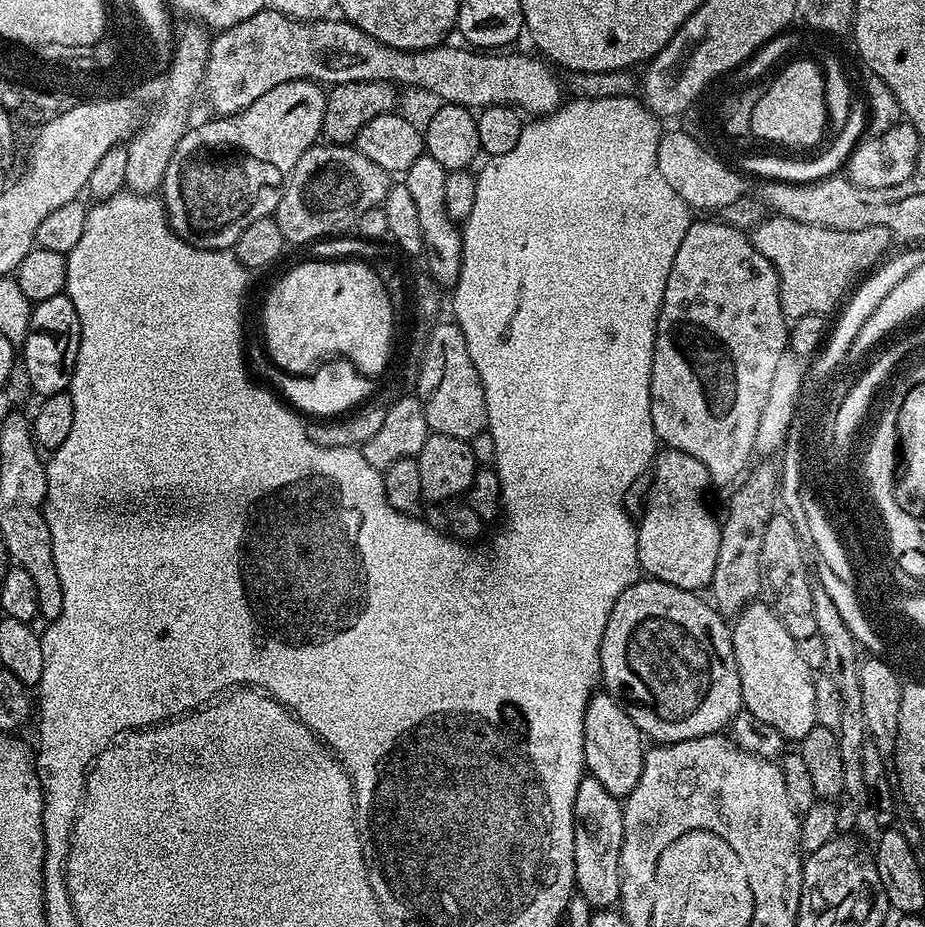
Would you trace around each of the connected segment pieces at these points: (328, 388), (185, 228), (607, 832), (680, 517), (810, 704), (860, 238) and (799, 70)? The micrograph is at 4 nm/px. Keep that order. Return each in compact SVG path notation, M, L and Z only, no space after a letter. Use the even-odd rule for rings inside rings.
M334 358L319 365L312 373L293 374L273 371L272 380L285 401L299 413L312 414L314 418L332 418L343 415L365 403L374 390L375 381L357 371L348 360Z
M291 80L282 82L282 86L274 86L274 90L266 90L258 102L235 116L220 116L197 128L189 127L170 158L162 187L164 213L168 215L168 225L174 234L199 248L228 250L250 222L272 216L298 158L302 158L304 151L321 139L327 101L325 89L317 81Z
M585 775L581 780L580 785L578 786L578 794L574 798L574 818L572 819L572 825L574 826L574 874L576 875L576 883L574 885L575 891L578 893L578 896L581 896L582 899L585 900L586 903L589 904L589 909L592 910L608 910L613 907L620 899L620 855L622 854L622 842L624 841L624 810L621 804L621 801L608 793L602 786L602 782L598 782L594 777Z
M665 447L657 455L651 474L650 494L636 530L640 567L653 580L699 593L711 585L720 545L721 521L717 517L715 520L708 509L710 481L706 466L690 454Z
M764 602L747 604L735 617L730 631L743 707L754 718L774 726L785 741L798 742L806 738L806 734L810 734L816 725L814 672L806 666L806 662L802 662L802 654L798 654L794 638L790 638L776 611Z
M779 214L769 215L762 223L755 225L751 229L750 239L774 266L780 283L780 305L785 317L792 322L803 315L835 313L857 281L880 264L889 251L887 248L894 243L890 229L882 226L850 230L823 228Z
M814 59L796 60L788 64L770 80L766 94L754 106L751 135L772 144L789 144L792 148L808 148L826 135L828 122L826 102L823 100L823 74Z

